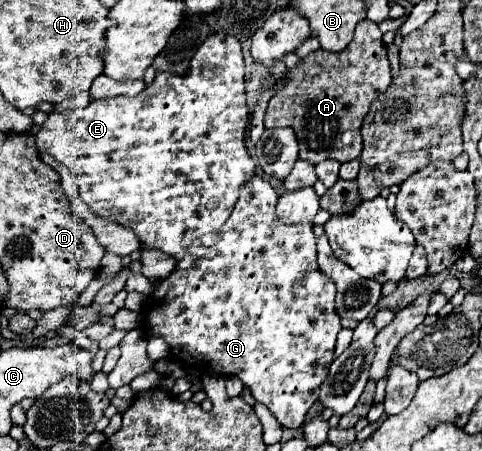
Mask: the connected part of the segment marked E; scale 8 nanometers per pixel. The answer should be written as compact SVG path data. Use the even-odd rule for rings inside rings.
M217 32L209 36L203 46L197 50L197 54L191 60L191 66L185 74L171 74L171 72L159 72L153 80L151 86L147 86L143 92L137 96L117 96L109 100L93 100L89 106L81 110L65 110L65 112L51 112L47 122L41 126L41 130L35 136L37 148L49 152L55 160L63 162L77 180L77 188L83 196L83 200L89 204L89 208L107 220L113 220L125 228L131 228L143 246L149 248L159 248L165 254L173 256L175 260L183 260L187 254L199 254L199 250L209 248L219 240L219 228L227 222L229 212L233 210L235 202L239 200L239 190L241 186L255 174L255 162L249 156L245 148L245 124L249 120L249 108L247 108L247 98L245 98L245 64L243 64L243 54L241 54L241 42L231 36Z

